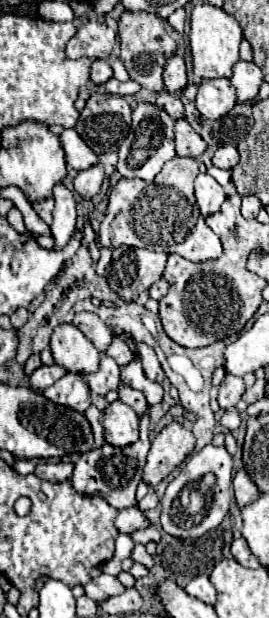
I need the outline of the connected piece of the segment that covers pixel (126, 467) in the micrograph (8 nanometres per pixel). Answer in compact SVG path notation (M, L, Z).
M150 407L140 417L140 439L136 443L126 445L126 447L112 447L106 443L100 449L92 449L88 453L82 453L80 459L74 463L74 473L70 477L72 487L82 495L90 495L90 497L100 495L118 511L128 509L128 507L136 507L138 505L136 487L142 481L142 469L146 465L146 455L150 451L148 423L150 423Z

